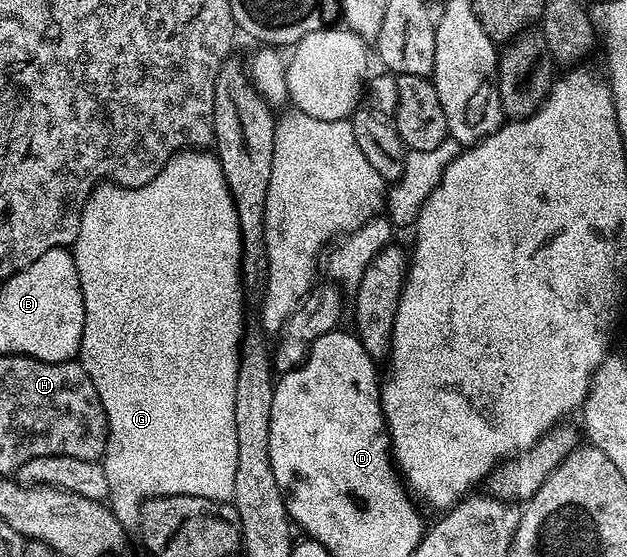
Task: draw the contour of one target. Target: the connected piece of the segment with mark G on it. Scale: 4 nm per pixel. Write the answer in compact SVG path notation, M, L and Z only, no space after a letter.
M188 147L176 153L150 183L136 189L128 189L119 183L96 185L83 208L81 227L73 246L77 275L81 279L81 295L85 299L85 327L77 360L89 379L93 379L93 387L97 387L101 407L107 416L109 457L115 461L124 457L129 464L139 468L135 473L135 481L139 485L116 480L109 487L109 508L125 527L130 526L130 521L131 524L138 522L139 506L149 497L193 495L214 501L231 501L233 498L233 475L237 475L237 427L233 423L233 395L237 391L239 347L243 344L245 332L245 325L242 325L244 282L236 270L238 238L235 213L232 212L234 199L222 171L222 160L207 152L211 151Z

